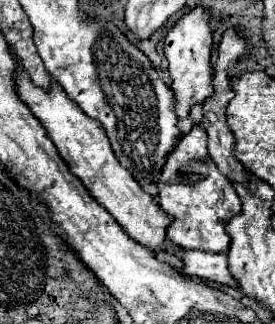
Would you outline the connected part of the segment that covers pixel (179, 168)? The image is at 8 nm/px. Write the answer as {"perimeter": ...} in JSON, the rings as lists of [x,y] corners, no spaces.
{"perimeter":[[[201,125],[193,127],[187,135],[177,141],[173,153],[169,153],[167,163],[159,175],[159,205],[175,221],[167,229],[167,239],[183,249],[199,249],[209,253],[225,253],[229,249],[231,237],[225,225],[233,217],[231,211],[241,211],[239,195],[227,177],[219,173],[207,153],[207,133]]]}

